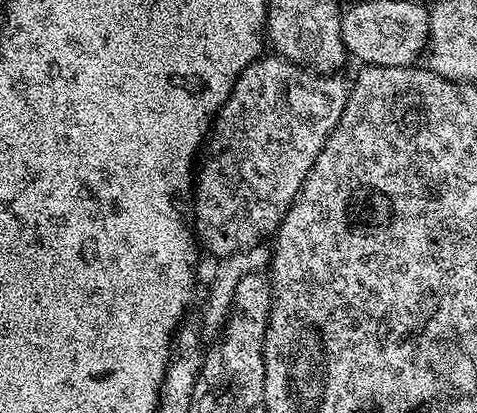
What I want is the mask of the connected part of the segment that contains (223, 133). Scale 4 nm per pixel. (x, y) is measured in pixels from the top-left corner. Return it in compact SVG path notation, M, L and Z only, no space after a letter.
M277 54L263 55L240 73L230 97L222 103L211 123L193 185L192 231L205 251L207 248L214 258L225 258L261 245L265 236L273 237L277 233L286 211L298 199L298 191L320 150L324 150L332 130L336 130L348 106L350 89L351 85L342 74L316 72Z

